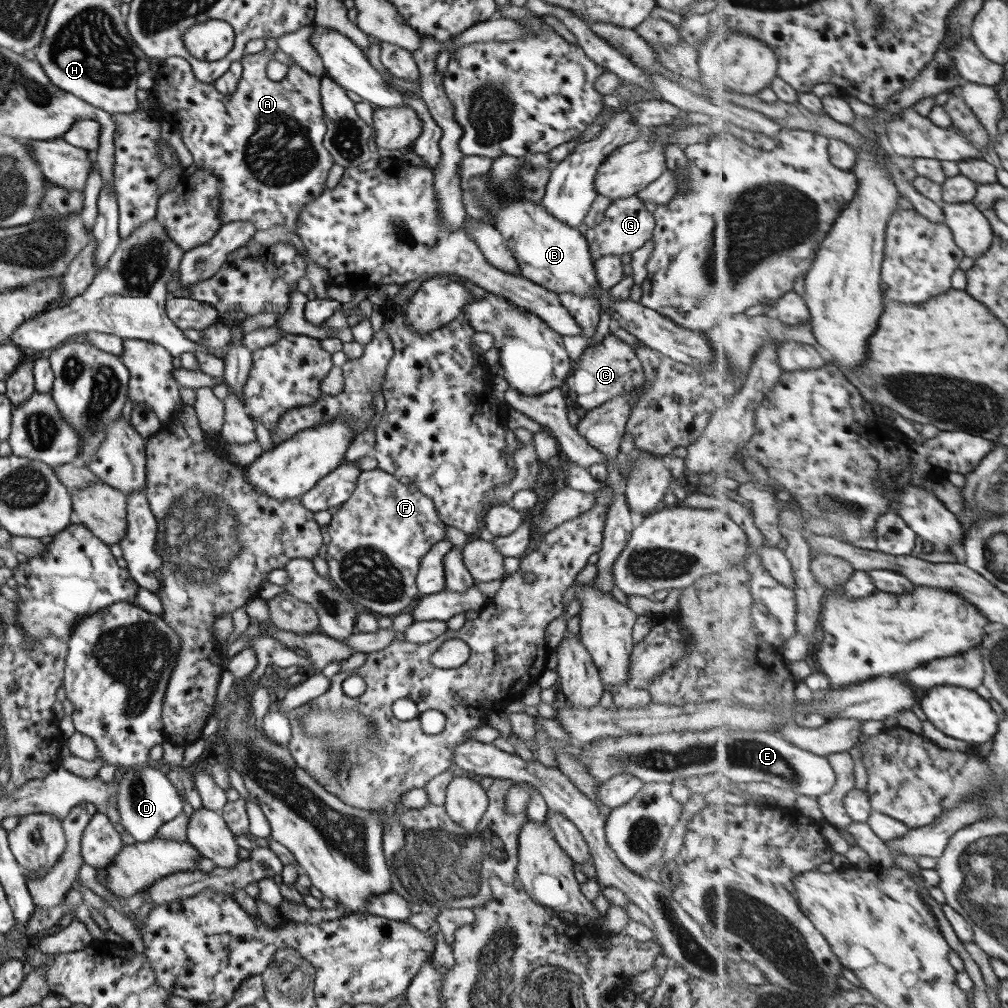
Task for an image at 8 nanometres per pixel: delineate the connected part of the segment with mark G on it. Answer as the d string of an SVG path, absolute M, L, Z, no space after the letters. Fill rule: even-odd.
M628 197L623 199L614 199L604 212L601 224L588 228L584 237L588 247L590 247L590 257L592 264L596 259L604 255L618 255L638 250L646 240L652 238L655 227L655 219L653 214L648 212L645 204L637 197Z

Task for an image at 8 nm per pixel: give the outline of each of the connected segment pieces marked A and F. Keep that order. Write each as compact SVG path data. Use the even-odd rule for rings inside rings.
M264 48L258 53L246 52L242 56L241 66L244 72L239 82L237 90L231 95L224 95L216 90L214 84L205 84L198 81L193 73L191 64L180 57L178 54L173 57L163 59L160 63L160 68L157 72L158 80L155 86L157 91L154 94L157 105L152 107L152 114L156 114L156 118L159 123L169 122L173 124L174 129L178 126L180 128L180 136L186 148L190 151L193 157L194 164L200 168L206 168L216 176L220 176L220 200L221 200L221 218L223 223L228 224L232 222L252 222L255 230L266 230L274 225L284 225L288 231L292 231L298 234L298 216L302 206L312 204L313 200L324 191L326 180L328 180L328 172L332 165L335 163L332 156L328 153L328 150L323 145L323 139L327 132L327 126L323 120L323 109L321 106L321 78L313 76L313 74L306 73L298 64L292 64L289 67L286 78L282 81L275 82L268 78L266 68L268 62L274 59L274 52Z
M378 467L369 471L360 471L360 475L358 475L358 482L356 483L356 488L354 489L353 494L350 495L350 498L346 500L345 503L340 505L338 510L335 510L332 513L331 521L325 528L325 535L327 537L326 543L328 545L325 560L329 567L327 578L334 586L336 586L337 589L344 591L352 602L356 602L360 604L360 606L364 606L364 608L368 608L368 610L374 611L385 617L392 618L394 615L400 615L404 608L408 608L408 606L410 606L411 602L421 598L420 593L417 590L416 580L422 558L430 552L434 544L438 544L438 542L446 540L446 533L444 533L444 530L446 530L446 524L444 524L444 521L438 517L438 511L436 511L436 507L434 507L434 501L432 501L429 496L422 494L414 483L410 482L408 484L402 484L394 475Z

